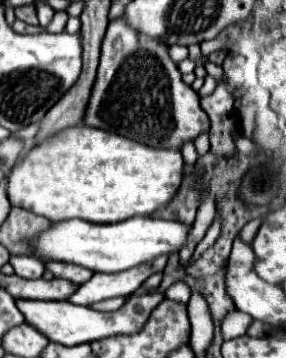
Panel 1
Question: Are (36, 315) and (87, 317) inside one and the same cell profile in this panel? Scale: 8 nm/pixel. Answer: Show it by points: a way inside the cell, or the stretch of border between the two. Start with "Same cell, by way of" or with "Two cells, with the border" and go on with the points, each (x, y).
Same cell, by way of (61, 317)

